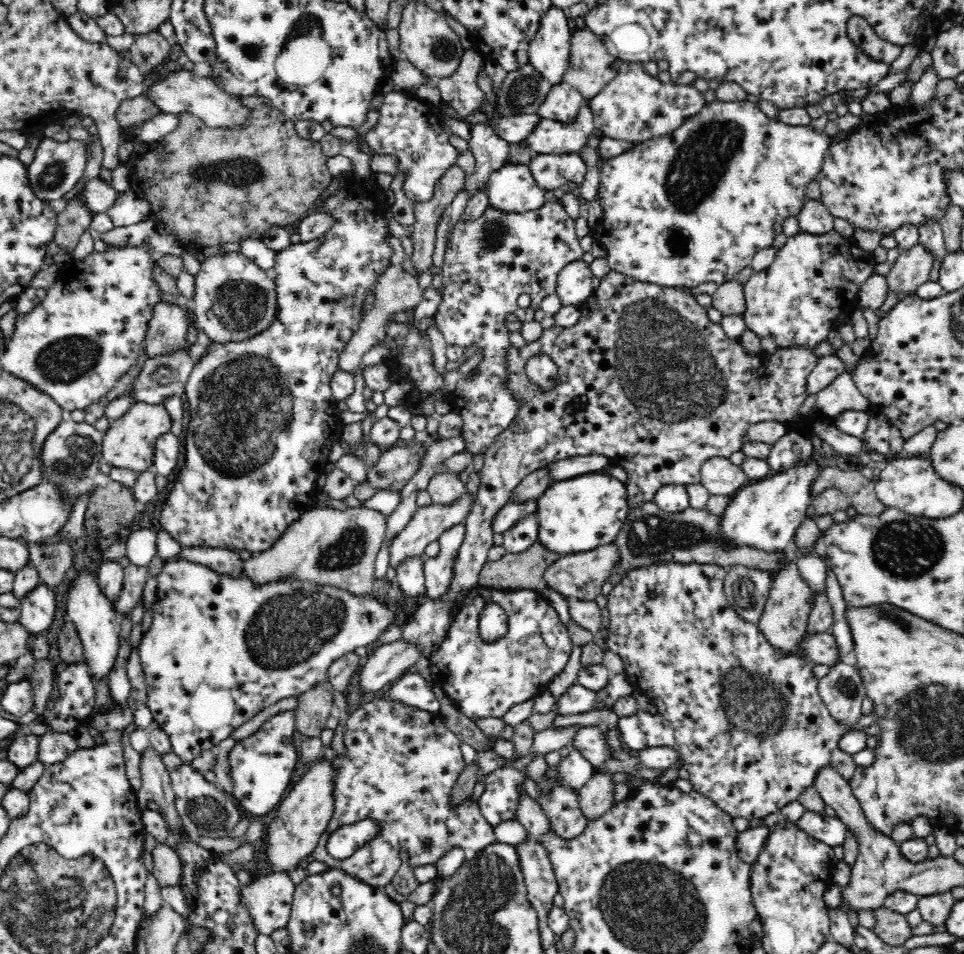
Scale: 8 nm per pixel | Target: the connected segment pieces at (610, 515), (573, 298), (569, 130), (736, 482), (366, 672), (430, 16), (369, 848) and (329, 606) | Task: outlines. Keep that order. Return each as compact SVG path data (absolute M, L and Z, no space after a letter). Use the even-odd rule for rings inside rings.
M599 471L552 482L536 500L536 543L560 556L588 552L615 542L628 514L626 487Z
M583 260L572 262L560 270L555 292L564 306L578 306L591 296L593 273Z
M589 102L582 104L578 116L569 123L550 119L538 120L534 130L526 134L521 145L534 150L537 154L564 154L576 152L588 142L590 132L594 130L593 112Z
M714 456L700 466L701 484L710 494L732 497L735 492L749 485L752 480L744 474L740 466L725 456Z
M399 639L370 652L369 659L360 671L358 687L362 695L382 691L386 685L400 679L422 658L416 645Z
M410 2L404 7L399 22L399 37L403 57L434 80L452 76L465 51L460 37L448 25L443 13L432 10L424 2Z
M383 696L366 702L360 706L360 710L352 712L349 716L342 735L346 748L345 755L339 755L329 748L322 757L322 760L334 767L336 773L332 786L334 811L326 831L311 852L312 858L324 862L330 868L340 869L372 887L382 889L386 884L390 884L402 862L412 867L432 865L452 846L460 846L466 850L472 848L479 852L497 842L494 828L484 819L476 801L468 799L454 810L448 807L450 790L456 784L456 778L464 769L465 762L460 747L461 741L446 728L437 713L422 711ZM362 820L378 822L378 834L344 860L340 861L330 856L326 851L328 835L342 826L352 826Z
M175 560L175 561L168 561L168 562L166 562L166 563L165 563L165 565L164 565L164 566L163 566L163 568L162 568L162 571L161 571L161 572L160 572L160 573L159 573L159 574L158 574L158 575L157 575L157 576L155 576L155 577L156 577L156 580L157 580L157 583L158 583L158 586L157 586L157 593L156 593L156 600L155 600L155 604L154 604L154 606L153 606L153 611L154 611L154 615L153 615L153 618L152 618L152 624L151 624L151 626L150 626L150 628L149 628L149 629L148 629L148 630L147 630L147 631L146 631L146 632L145 632L145 633L144 633L144 636L142 636L142 640L140 640L140 644L139 644L139 646L138 646L138 647L139 647L139 657L140 657L140 664L141 664L141 667L142 667L142 671L143 671L143 673L144 673L144 677L145 677L145 678L146 678L146 695L148 695L148 699L147 699L147 706L148 706L148 709L150 709L150 711L151 711L151 714L152 714L152 717L153 717L153 721L154 721L154 723L155 723L155 725L156 725L156 726L157 726L157 727L159 727L159 728L160 728L160 729L162 729L162 730L164 730L164 732L165 732L165 733L166 733L166 734L167 734L167 735L168 735L168 737L169 737L169 740L170 740L170 743L171 743L171 746L172 746L172 749L173 749L173 752L174 752L174 754L175 754L175 755L176 755L176 756L178 756L178 757L180 757L180 759L181 759L181 760L182 760L182 763L184 763L184 764L188 764L188 765L192 765L192 762L193 762L193 760L194 760L194 759L195 759L195 758L198 758L198 757L199 757L199 756L200 756L200 755L201 755L201 754L202 754L202 753L203 753L203 752L204 752L204 751L211 751L211 750L214 750L214 749L217 749L217 748L218 748L218 746L220 746L220 743L221 743L221 742L222 742L222 741L223 741L223 740L226 740L226 739L227 739L227 738L229 738L229 737L230 737L230 736L232 736L232 732L234 732L234 731L235 731L235 730L236 730L236 729L238 729L238 728L240 728L240 727L241 727L241 726L242 726L242 725L243 725L243 724L245 724L245 723L246 723L246 722L248 722L248 721L249 721L249 720L251 720L251 719L252 719L252 718L254 718L254 716L256 716L256 715L257 715L257 714L258 714L258 713L259 713L259 712L261 712L261 711L262 711L262 710L264 710L264 709L265 709L265 708L268 708L268 707L269 707L269 706L272 706L272 705L273 705L273 704L276 704L276 703L277 703L277 702L280 702L280 701L281 701L281 700L282 700L282 699L288 699L288 698L293 698L293 697L297 697L297 698L298 698L298 697L300 697L300 696L301 696L301 695L302 695L302 694L304 694L304 692L307 692L307 691L308 691L308 690L311 690L311 689L312 689L312 688L313 688L313 687L314 687L314 686L315 686L315 685L318 685L318 684L319 684L319 682L325 682L325 681L326 681L326 680L327 680L327 672L328 672L328 669L329 669L329 668L330 668L330 665L331 665L331 663L333 663L333 662L334 662L334 661L335 661L335 660L336 660L336 659L339 659L339 658L340 658L340 656L344 656L344 654L348 654L348 652L354 652L354 650L356 650L356 648L358 648L358 646L365 646L365 647L368 647L368 646L369 646L369 645L370 645L370 644L371 644L371 645L372 645L372 643L374 643L374 642L376 642L376 640L378 640L378 638L380 638L380 636L382 636L382 634L384 634L384 632L386 632L386 630L388 630L388 626L390 626L390 625L394 625L394 622L395 622L395 621L396 621L396 620L397 620L397 618L398 618L398 617L399 617L399 616L400 616L400 614L405 614L405 610L406 610L406 606L407 606L407 605L406 605L406 603L405 603L405 601L404 601L404 599L405 599L405 598L406 598L406 596L405 596L405 595L404 595L404 594L402 594L402 596L404 596L404 598L403 598L403 599L402 599L402 600L401 600L401 601L400 601L400 602L396 602L396 603L386 603L386 602L384 602L384 601L380 601L380 600L379 600L379 599L377 599L377 598L376 598L376 597L374 597L374 596L372 596L372 595L371 595L371 594L366 594L366 596L356 596L356 595L355 595L355 594L352 594L352 593L351 593L351 592L348 592L348 591L347 591L347 590L344 590L344 589L343 589L343 588L338 588L338 587L337 587L337 586L334 586L334 585L333 585L333 584L322 584L322 585L320 585L320 584L314 584L314 583L313 583L313 582L310 582L310 581L309 581L309 580L305 580L305 579L302 579L302 578L300 578L300 580L298 580L298 579L297 579L297 578L293 578L293 576L282 576L282 578L278 578L278 580L274 580L274 582L266 582L266 584L256 584L256 583L255 583L255 582L252 582L252 579L251 579L251 578L248 578L248 575L247 575L247 574L245 574L245 572L240 572L240 574L236 574L236 576L228 576L228 575L227 575L227 574L221 574L221 573L218 573L218 572L217 572L217 571L214 571L214 570L213 570L213 569L210 569L210 568L208 568L208 567L206 567L206 566L204 566L204 565L203 565L203 564L196 564L196 563L194 563L194 562L188 562L188 560Z

